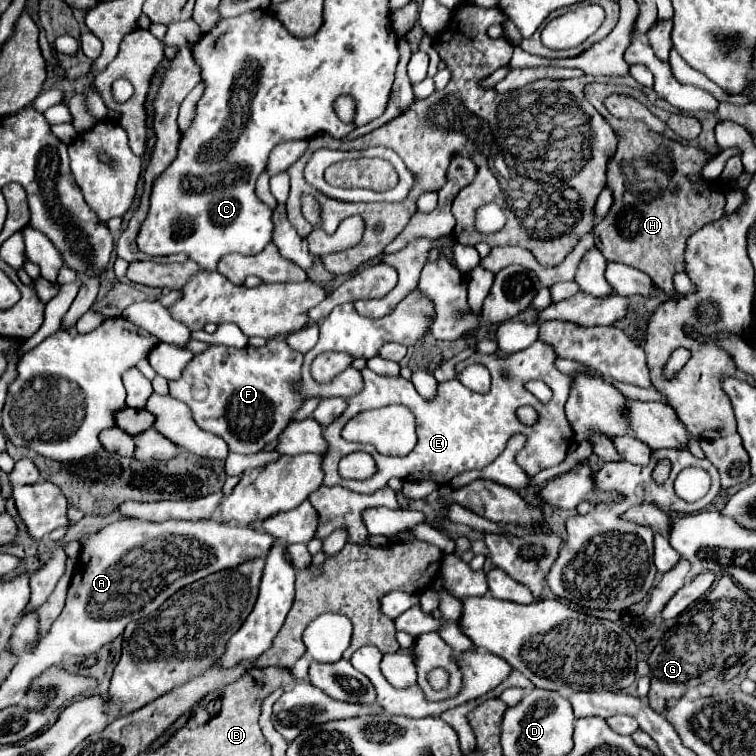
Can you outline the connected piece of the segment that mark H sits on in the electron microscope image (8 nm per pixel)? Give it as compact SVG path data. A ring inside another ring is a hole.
M586 85L584 93L590 105L612 125L618 135L616 155L608 163L608 187L614 193L614 205L610 213L594 227L596 247L606 261L626 263L652 277L652 281L668 295L676 295L672 287L672 275L684 271L684 247L686 239L724 215L724 193L704 189L700 179L688 179L698 175L702 165L710 159L708 153L692 145L676 143L668 137L648 131L644 121L618 119L602 105L612 93L622 93L622 85Z

